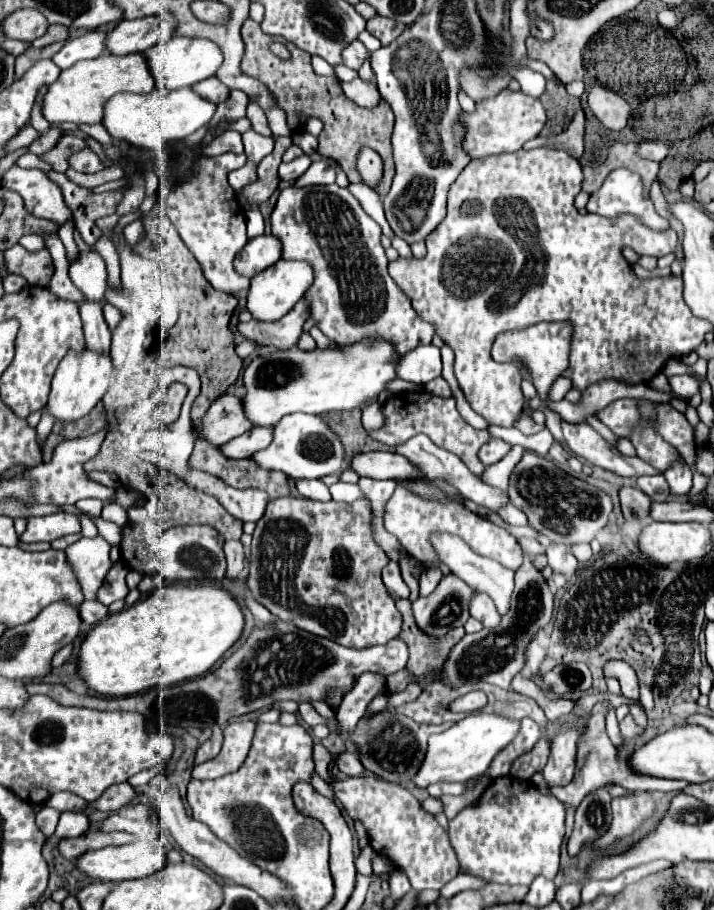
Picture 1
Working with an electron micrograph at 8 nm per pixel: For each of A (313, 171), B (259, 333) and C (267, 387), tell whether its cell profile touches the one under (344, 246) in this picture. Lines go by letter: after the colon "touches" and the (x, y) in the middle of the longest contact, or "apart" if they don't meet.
A: touches (313, 184)
B: touches (309, 305)
C: touches (372, 336)

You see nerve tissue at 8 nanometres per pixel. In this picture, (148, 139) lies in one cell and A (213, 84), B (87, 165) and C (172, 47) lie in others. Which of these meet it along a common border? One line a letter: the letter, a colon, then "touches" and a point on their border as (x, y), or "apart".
A: touches (202, 96)
B: apart
C: touches (172, 89)

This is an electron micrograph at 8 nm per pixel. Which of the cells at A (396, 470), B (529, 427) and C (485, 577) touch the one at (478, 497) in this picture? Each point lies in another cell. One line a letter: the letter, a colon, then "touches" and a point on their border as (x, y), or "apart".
A: touches (410, 462)
B: apart
C: apart

